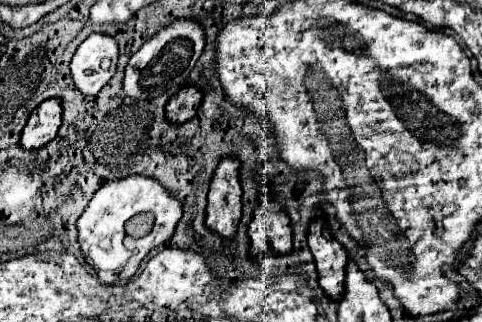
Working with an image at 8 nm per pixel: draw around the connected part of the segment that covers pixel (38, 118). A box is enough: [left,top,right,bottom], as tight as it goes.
[20,98,62,150]

